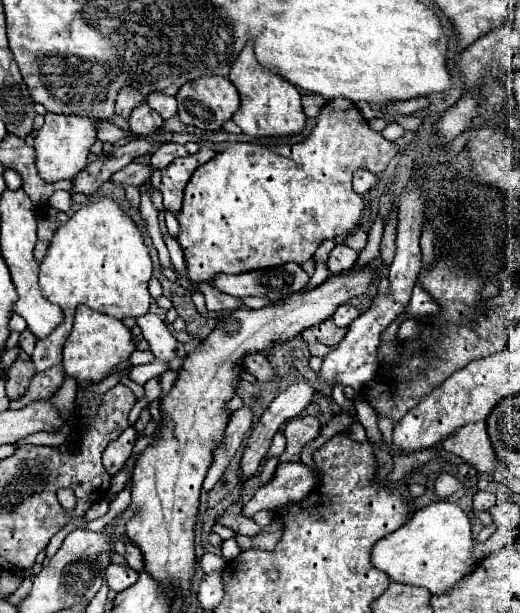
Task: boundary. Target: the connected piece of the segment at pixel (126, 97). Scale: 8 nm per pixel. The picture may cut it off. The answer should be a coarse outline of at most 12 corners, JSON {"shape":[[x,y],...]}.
{"shape":[[123,88],[117,96],[115,112],[129,118],[143,102],[135,88]]}

